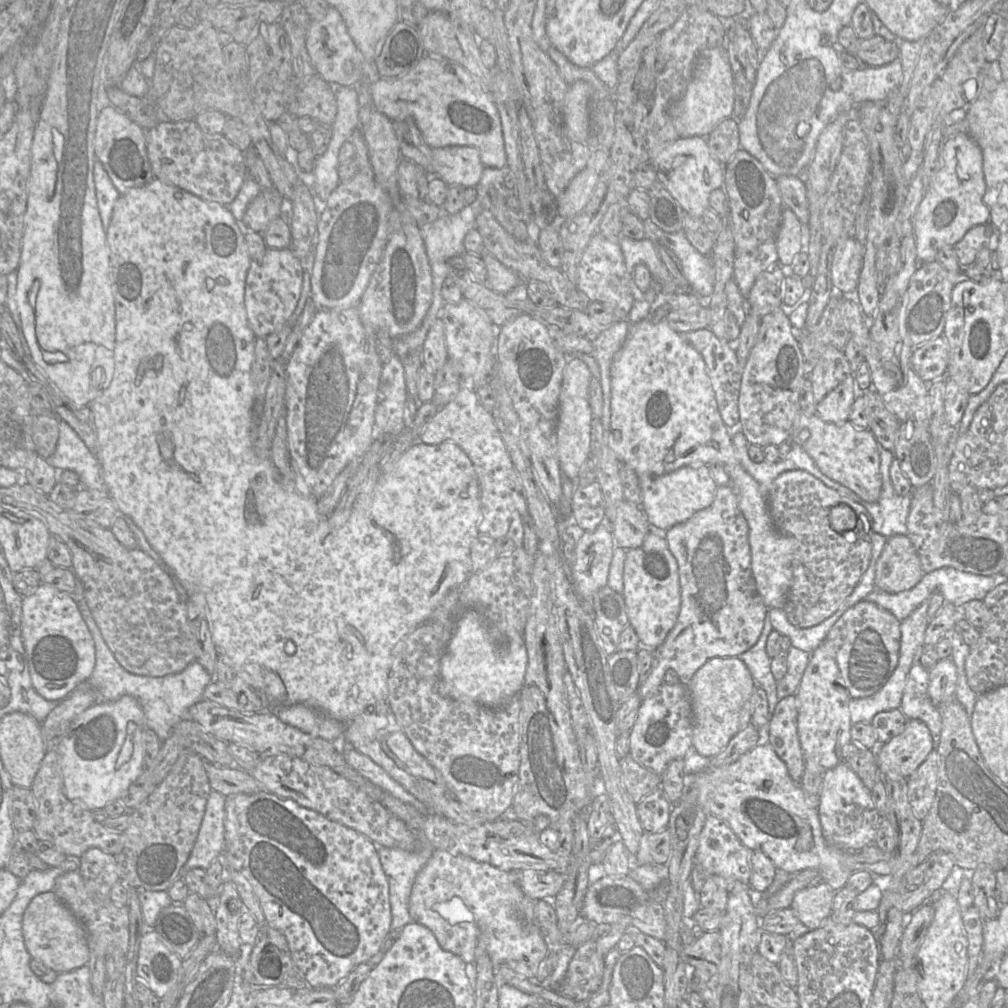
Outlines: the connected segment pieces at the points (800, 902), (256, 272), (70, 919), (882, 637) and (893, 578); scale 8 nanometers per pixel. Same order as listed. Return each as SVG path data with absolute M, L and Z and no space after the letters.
M823 881L796 892L790 908L810 930L819 928L830 916L835 891Z
M267 248L261 260L252 260L246 276L244 304L248 325L256 337L269 334L287 324L301 296L303 261L290 248Z
M53 891L41 893L29 903L23 915L22 933L31 958L57 973L71 972L87 965L90 960L83 925Z
M865 599L850 607L831 627L825 638L835 657L851 698L878 692L895 670L901 642L900 623L892 613Z
M893 535L879 556L875 568L875 589L889 593L909 590L924 576L920 558L908 536Z

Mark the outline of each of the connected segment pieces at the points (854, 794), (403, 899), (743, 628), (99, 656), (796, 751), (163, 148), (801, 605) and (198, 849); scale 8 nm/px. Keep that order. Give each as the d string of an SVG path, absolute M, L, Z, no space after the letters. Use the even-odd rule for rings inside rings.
M845 762L824 772L817 811L828 845L853 852L873 844L881 815L875 808L870 790Z
M417 834L419 848L409 852L398 848L381 846L378 848L380 862L389 883L390 905L392 913L391 930L401 929L413 920L409 914L409 899L417 874L432 856L434 848Z
M730 484L717 487L714 501L709 507L666 530L668 548L678 563L681 605L674 627L664 642L654 650L651 670L641 676L641 684L637 690L641 699L658 691L664 683L664 674L668 669L673 669L679 682L687 686L707 660L714 657L738 657L757 643L769 608L764 604L752 574L748 533L747 521Z
M78 582L76 590L69 595L76 600L75 602L85 617L88 623L87 627L94 640L96 660L94 670L87 683L96 689L99 696L98 702L113 702L124 695L133 696L144 711L146 727L153 730L164 742L171 735L174 725L187 718L189 708L202 700L203 692L213 681L213 676L196 661L189 664L181 672L163 677L141 676L128 672L115 659L105 643L85 600L82 583Z
M796 694L778 701L771 714L768 731L769 744L786 765L792 780L798 784L804 772L804 756L797 732L798 710Z
M194 119L180 122L160 120L154 127L146 130L146 152L154 178L181 188L205 201L229 205L237 196L247 169L244 151L230 143L222 134L205 134Z
M788 470L781 473L773 481L766 499L769 514L776 529L794 539L793 580L783 610L794 626L799 628L815 626L838 610L867 570L872 552L871 536L874 533L872 516L864 506L827 487L821 480L805 470ZM842 503L855 511L857 524L853 530L838 533L830 526L829 513L832 507Z
M211 791L199 832L189 859L182 867L180 877L194 868L207 869L213 860L221 858L224 850L224 821L226 796Z

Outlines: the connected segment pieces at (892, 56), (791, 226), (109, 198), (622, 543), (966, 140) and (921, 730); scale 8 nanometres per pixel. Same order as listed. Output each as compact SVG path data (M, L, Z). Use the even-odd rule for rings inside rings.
M874 35L868 39L859 39L855 42L854 56L867 66L884 66L899 58L899 49L891 41Z
M784 207L782 211L776 245L778 262L784 268L790 268L796 255L803 250L802 224L787 207Z
M97 159L94 162L93 177L98 210L106 232L111 220L114 204L119 198L120 193L114 187L102 163Z
M622 501L612 521L608 522L616 546L625 550L638 548L650 532L650 523L640 506Z
M966 132L947 138L939 168L914 215L913 233L920 264L935 261L939 249L959 242L970 228L990 223L990 209L983 201L985 191L983 153L980 147Z
M908 719L904 730L877 746L879 773L896 773L908 778L933 750L931 733L924 722Z

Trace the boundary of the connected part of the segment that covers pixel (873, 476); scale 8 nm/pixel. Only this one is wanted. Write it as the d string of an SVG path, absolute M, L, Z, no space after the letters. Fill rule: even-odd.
M800 413L793 423L790 441L803 447L819 470L828 478L851 489L867 502L876 502L882 492L882 476L880 472L880 446L869 429L857 429L850 421L843 424L824 422L817 414L807 416Z

